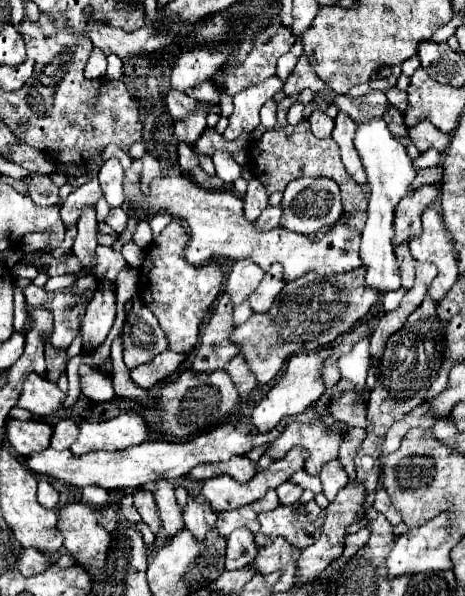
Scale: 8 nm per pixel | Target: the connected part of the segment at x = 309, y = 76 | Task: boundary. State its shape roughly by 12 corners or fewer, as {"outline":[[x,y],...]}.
{"outline":[[306,54],[300,56],[294,72],[284,84],[284,94],[294,96],[310,88],[318,100],[316,110],[326,112],[336,96],[312,70]]}

